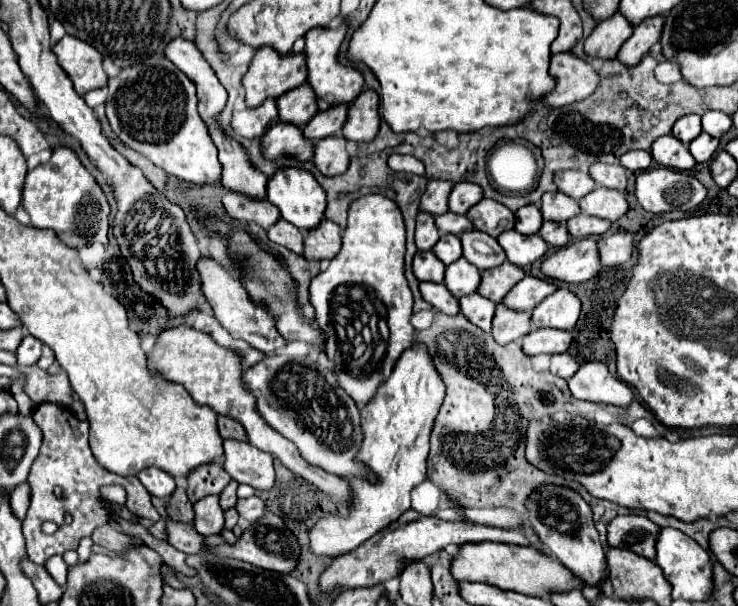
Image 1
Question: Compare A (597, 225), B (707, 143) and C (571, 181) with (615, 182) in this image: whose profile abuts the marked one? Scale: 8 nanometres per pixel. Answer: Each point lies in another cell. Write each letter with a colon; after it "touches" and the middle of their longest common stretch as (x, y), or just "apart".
A: apart
B: apart
C: touches (593, 179)

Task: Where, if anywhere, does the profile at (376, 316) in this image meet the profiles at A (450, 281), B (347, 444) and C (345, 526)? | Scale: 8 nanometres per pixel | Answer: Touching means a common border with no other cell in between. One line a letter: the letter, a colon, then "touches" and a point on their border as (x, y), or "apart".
A: apart
B: touches (346, 391)
C: touches (389, 375)

